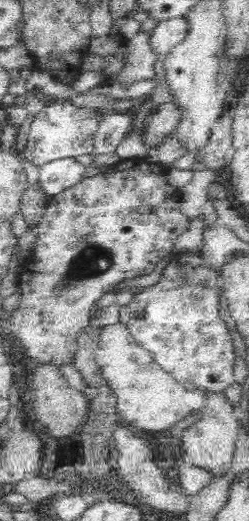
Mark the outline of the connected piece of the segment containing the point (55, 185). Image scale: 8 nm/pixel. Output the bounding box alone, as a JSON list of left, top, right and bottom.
[39,157,85,196]

